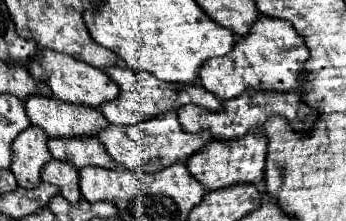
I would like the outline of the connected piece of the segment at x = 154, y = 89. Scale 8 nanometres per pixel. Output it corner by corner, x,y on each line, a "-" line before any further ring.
111,66
105,70
105,74
119,86
119,96
107,104
101,106
103,116
109,120
109,124
117,124
117,126
131,126
143,120
151,120
155,116
167,114
171,110
179,110
185,104
197,104
203,106
211,112
219,112
221,110
221,102
211,96
211,92
207,92
203,86
199,88
187,88
187,84
167,84
157,80
153,74
149,72
135,72
133,68
119,68
119,66

